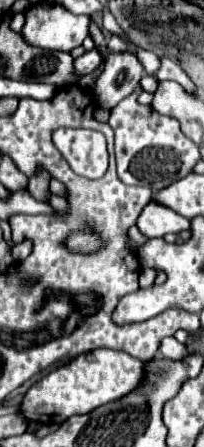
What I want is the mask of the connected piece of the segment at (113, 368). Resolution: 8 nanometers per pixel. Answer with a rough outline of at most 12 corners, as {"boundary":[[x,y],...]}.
{"boundary":[[94,349],[34,383],[20,413],[54,423],[120,399],[144,363]]}

